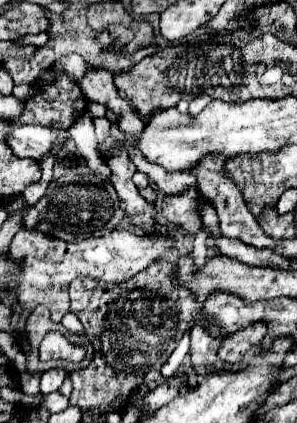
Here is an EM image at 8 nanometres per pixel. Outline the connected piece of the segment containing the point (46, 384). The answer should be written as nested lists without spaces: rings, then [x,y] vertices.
[[[51,368],[47,372],[43,372],[41,376],[41,394],[51,394],[57,392],[65,380],[67,372],[63,368]]]

